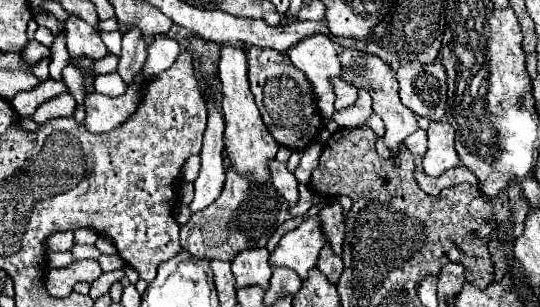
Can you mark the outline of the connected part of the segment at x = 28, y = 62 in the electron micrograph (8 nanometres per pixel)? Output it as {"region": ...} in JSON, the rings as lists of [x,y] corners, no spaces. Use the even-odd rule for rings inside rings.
{"region":[[[30,39],[26,43],[26,49],[22,49],[20,57],[24,61],[24,67],[30,69],[30,67],[38,65],[42,59],[48,59],[48,47],[44,47],[42,43],[38,43],[36,39]]]}

